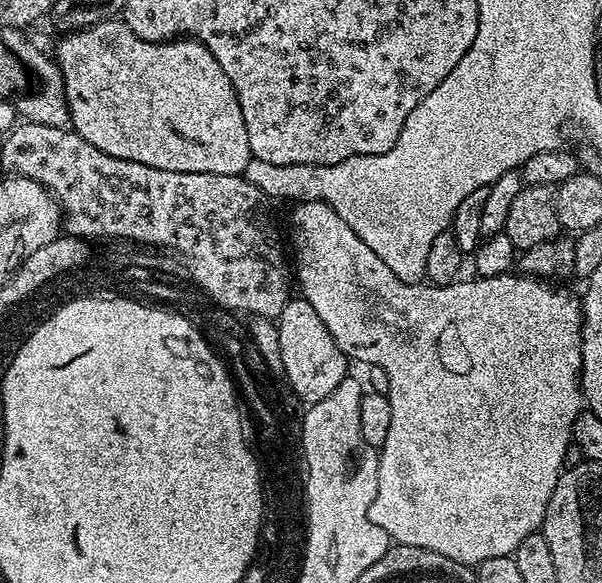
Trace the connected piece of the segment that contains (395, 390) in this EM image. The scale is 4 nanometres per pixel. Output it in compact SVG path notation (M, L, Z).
M311 201L298 202L289 215L289 231L293 234L293 251L297 254L295 263L295 283L301 286L300 298L305 299L319 313L319 321L327 325L327 333L335 337L335 345L350 360L362 359L365 365L376 365L387 373L389 382L388 397L391 401L391 429L387 432L387 441L379 448L377 468L379 485L375 501L371 501L369 520L379 529L388 533L393 543L419 545L419 549L435 549L435 553L459 561L476 565L491 557L512 556L519 549L523 537L538 534L546 513L547 501L555 489L557 479L566 466L568 447L573 438L573 422L583 411L583 392L581 389L581 301L572 295L565 285L554 285L542 278L533 278L522 273L510 273L499 277L462 278L451 285L435 287L428 282L405 283L331 209L326 203Z

